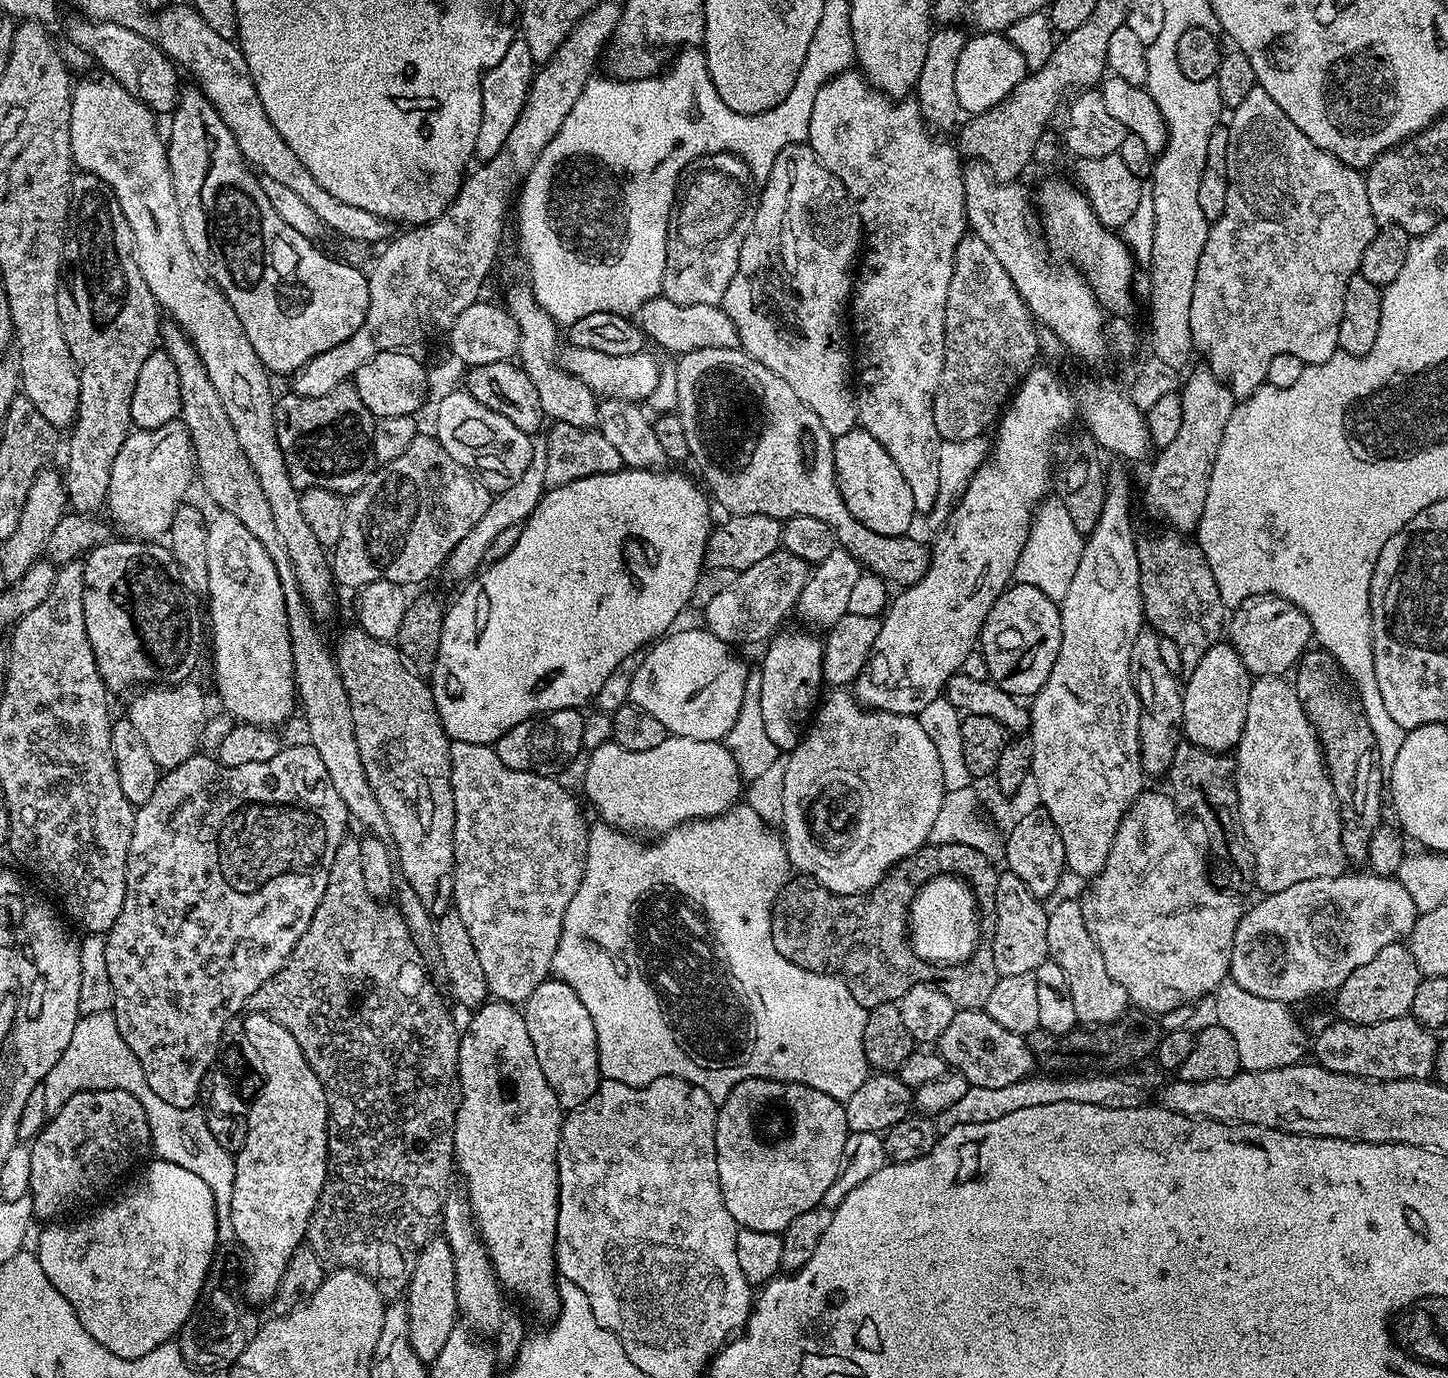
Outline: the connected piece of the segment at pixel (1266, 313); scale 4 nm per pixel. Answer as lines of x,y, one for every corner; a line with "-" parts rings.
1256,87
1246,94
1246,99
1231,109
1232,124
1228,130
1228,189
1226,190
1226,210
1217,220
1211,221
1208,229
1208,241
1202,250
1202,258
1196,263
1196,277
1194,278
1194,298
1190,298
1190,334
1191,347
1197,348
1204,355
1203,363
1219,376
1236,398
1243,398
1256,391
1261,384
1269,379
1268,367
1275,356
1293,356
1301,360
1301,365
1321,364
1326,362
1340,346
1338,342
1338,326
1342,322
1342,298
1346,294
1346,286
1350,278
1360,271
1363,251
1370,246
1377,236
1378,225
1370,210
1370,198
1366,194
1364,176
1357,169
1344,164
1334,154
1314,146
1290,118
1286,118
1286,110
1266,94
1266,90

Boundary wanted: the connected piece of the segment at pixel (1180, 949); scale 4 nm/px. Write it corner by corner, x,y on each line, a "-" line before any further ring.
1145,790
1141,792
1134,803
1128,807
1118,830
1114,834
1114,842
1110,846
1110,854
1106,858
1104,869
1098,875
1091,877
1089,884
1092,885
1085,890
1084,896
1079,897
1082,918
1086,918
1086,930
1090,930
1090,938
1094,938
1098,950
1102,952
1102,962
1106,962
1106,971
1110,973
1110,978
1114,978
1114,982
1118,982
1118,986
1122,986
1122,990
1126,990
1129,1001
1135,1007
1137,1004
1138,1007
1145,1008
1148,1012
1155,1012
1155,1014
1172,1011
1184,1005
1193,1005
1194,1000
1198,999
1199,996
1204,996
1207,992
1208,995
1215,993
1222,981
1229,979
1228,963
1232,953
1232,939
1242,915
1242,907
1240,908
1239,902
1236,901
1239,899
1235,895
1221,890
1214,883
1210,875
1209,861
1206,856
1204,861
1199,846
1192,841
1192,836
1188,833
1188,828
1180,816
1183,816
1181,809
1176,807
1176,801
1167,791
1151,792
1151,790

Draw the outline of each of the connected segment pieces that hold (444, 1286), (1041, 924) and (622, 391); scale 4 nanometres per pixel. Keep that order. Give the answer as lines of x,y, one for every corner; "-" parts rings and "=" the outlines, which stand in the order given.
433,1238
422,1246
422,1254
418,1254
418,1262
414,1262
414,1274
408,1280
406,1303
410,1314
410,1346
414,1346
414,1354
425,1362
438,1358
442,1346
446,1346
446,1338
458,1326
456,1295
454,1294
454,1254
447,1240
=
1004,870
996,878
996,929
992,932
990,943
994,950
994,966
997,977
1010,974
1035,973
1043,960
1049,959
1046,942
1046,922
1048,912
1043,908
1041,897
1026,890
1026,882
1018,874
=
568,344
559,349
558,363
570,374
574,374
574,378
586,382
586,386
590,386
597,397
646,402
658,386
662,367
661,361
656,361
650,352
645,350
638,354
601,354
598,350
585,350
583,346

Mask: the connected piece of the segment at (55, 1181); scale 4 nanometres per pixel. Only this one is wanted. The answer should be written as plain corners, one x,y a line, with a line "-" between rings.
111,1088
74,1094
58,1111
49,1115
43,1130
31,1141
30,1147
32,1153
28,1196
33,1202
32,1215
39,1219
41,1216
44,1222
48,1222
63,1217
60,1215
71,1204
88,1200
107,1184
114,1183
127,1168
135,1169
152,1152
152,1135
150,1122
146,1122
146,1110
142,1110
142,1102
138,1102
138,1098
134,1098
134,1094
126,1090

